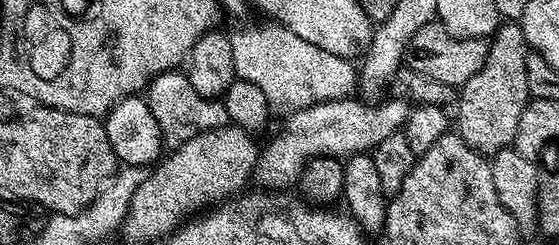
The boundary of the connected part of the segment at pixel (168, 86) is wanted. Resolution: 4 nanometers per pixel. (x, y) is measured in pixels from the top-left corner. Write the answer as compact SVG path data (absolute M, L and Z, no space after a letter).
M180 70L153 76L146 89L146 99L154 122L158 122L160 139L169 149L178 148L190 138L215 128L229 127L228 111L223 99L203 96L190 86L190 78Z

